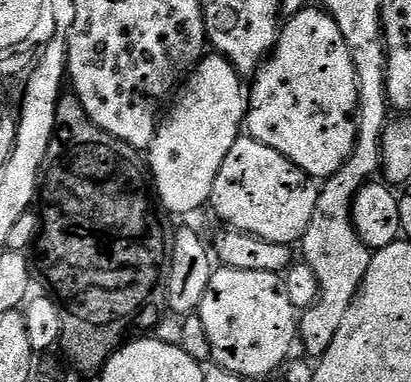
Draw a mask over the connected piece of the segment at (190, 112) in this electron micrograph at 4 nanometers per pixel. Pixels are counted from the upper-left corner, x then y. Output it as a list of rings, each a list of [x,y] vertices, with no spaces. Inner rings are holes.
[[[207,54],[191,69],[174,100],[171,113],[162,117],[155,132],[149,167],[164,209],[183,216],[211,199],[217,170],[221,170],[225,154],[233,150],[233,142],[239,139],[245,124],[245,84],[225,57]]]

